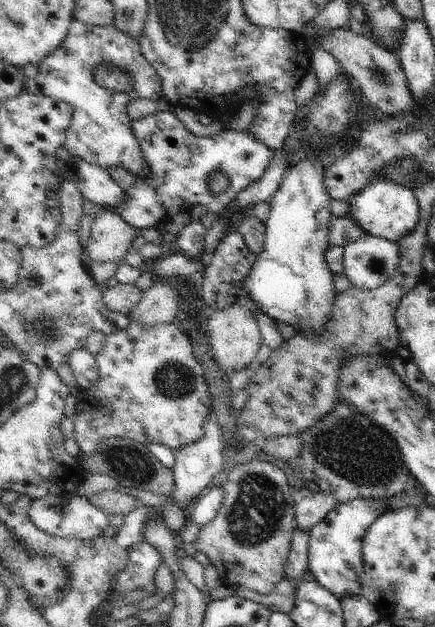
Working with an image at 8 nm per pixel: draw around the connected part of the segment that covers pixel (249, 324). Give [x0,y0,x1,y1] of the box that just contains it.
[208,304,265,375]

